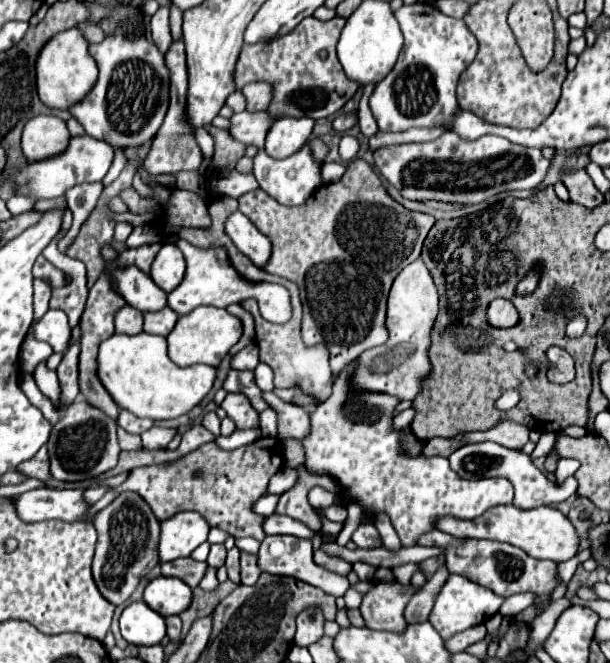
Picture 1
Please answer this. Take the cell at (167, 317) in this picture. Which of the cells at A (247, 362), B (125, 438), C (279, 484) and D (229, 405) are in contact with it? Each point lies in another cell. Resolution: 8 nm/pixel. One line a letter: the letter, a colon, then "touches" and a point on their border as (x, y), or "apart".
A: apart
B: apart
C: apart
D: apart

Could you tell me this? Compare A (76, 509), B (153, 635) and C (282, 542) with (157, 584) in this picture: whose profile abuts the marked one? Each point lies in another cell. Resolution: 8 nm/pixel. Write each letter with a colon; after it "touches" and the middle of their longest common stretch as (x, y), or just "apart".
A: apart
B: touches (153, 609)
C: apart

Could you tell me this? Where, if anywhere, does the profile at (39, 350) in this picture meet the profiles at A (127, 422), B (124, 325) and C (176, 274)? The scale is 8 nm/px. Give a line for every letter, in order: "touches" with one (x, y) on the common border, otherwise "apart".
A: apart
B: apart
C: apart

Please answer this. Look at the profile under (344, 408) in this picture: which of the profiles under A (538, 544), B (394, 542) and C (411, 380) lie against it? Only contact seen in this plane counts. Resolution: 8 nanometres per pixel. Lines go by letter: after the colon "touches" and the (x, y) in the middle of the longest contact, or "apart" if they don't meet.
A: touches (470, 518)
B: touches (391, 524)
C: touches (375, 392)

